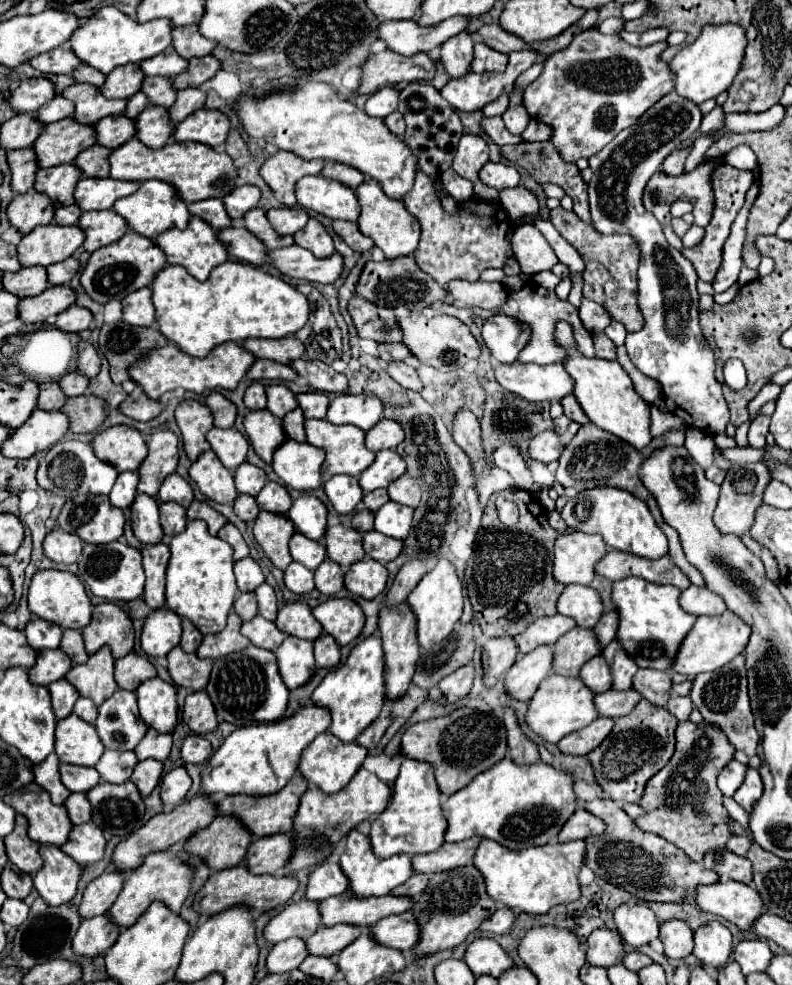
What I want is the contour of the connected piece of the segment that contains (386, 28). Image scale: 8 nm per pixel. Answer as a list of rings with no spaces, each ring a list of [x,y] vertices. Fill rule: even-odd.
[[[453,16],[451,20],[443,20],[443,24],[435,24],[435,28],[419,28],[415,20],[383,22],[379,26],[379,38],[387,42],[387,48],[399,52],[401,56],[413,56],[441,46],[451,36],[467,30],[467,26],[467,16]]]

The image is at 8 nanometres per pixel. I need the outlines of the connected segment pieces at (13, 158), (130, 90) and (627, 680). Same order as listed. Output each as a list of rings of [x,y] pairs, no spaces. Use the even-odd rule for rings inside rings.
[[[23,148],[23,150],[11,150],[7,152],[7,162],[11,166],[11,186],[15,192],[25,194],[33,190],[35,186],[35,172],[39,170],[37,156],[33,148]]]
[[[125,64],[123,68],[115,68],[107,76],[107,82],[101,86],[101,92],[107,98],[131,98],[135,92],[139,92],[145,78],[147,76],[143,76],[139,64]]]
[[[613,640],[603,650],[603,656],[607,658],[607,662],[611,666],[613,688],[617,688],[617,690],[631,688],[631,680],[633,680],[635,672],[639,670],[639,666],[627,656],[627,652],[623,652],[623,648],[619,648],[619,640]]]

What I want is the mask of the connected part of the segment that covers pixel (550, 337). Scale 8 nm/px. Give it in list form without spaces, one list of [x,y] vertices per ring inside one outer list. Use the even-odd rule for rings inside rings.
[[[527,282],[521,290],[511,292],[507,304],[503,306],[505,314],[515,316],[517,320],[525,322],[527,326],[531,326],[533,336],[527,344],[527,348],[523,348],[523,352],[519,354],[519,362],[523,364],[553,364],[553,362],[563,362],[567,360],[567,352],[563,352],[563,348],[559,348],[559,344],[555,344],[555,324],[559,320],[567,320],[573,326],[573,336],[575,336],[575,346],[579,348],[579,352],[587,358],[593,358],[593,340],[591,340],[591,332],[583,326],[577,308],[569,302],[569,300],[561,300],[557,298],[555,290],[547,290],[535,282]]]

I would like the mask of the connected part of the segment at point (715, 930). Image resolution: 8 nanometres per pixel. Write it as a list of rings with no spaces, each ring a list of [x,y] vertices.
[[[709,922],[695,932],[693,954],[703,966],[723,968],[731,954],[731,932],[721,922]]]

